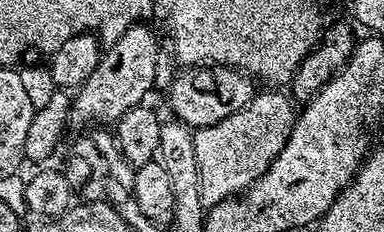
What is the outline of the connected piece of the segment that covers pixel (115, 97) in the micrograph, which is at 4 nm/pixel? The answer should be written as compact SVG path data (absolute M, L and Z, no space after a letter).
M145 23L131 28L103 51L102 60L92 70L92 78L76 89L72 96L69 123L94 126L114 126L129 111L139 107L154 84L158 72L158 40L145 28Z

